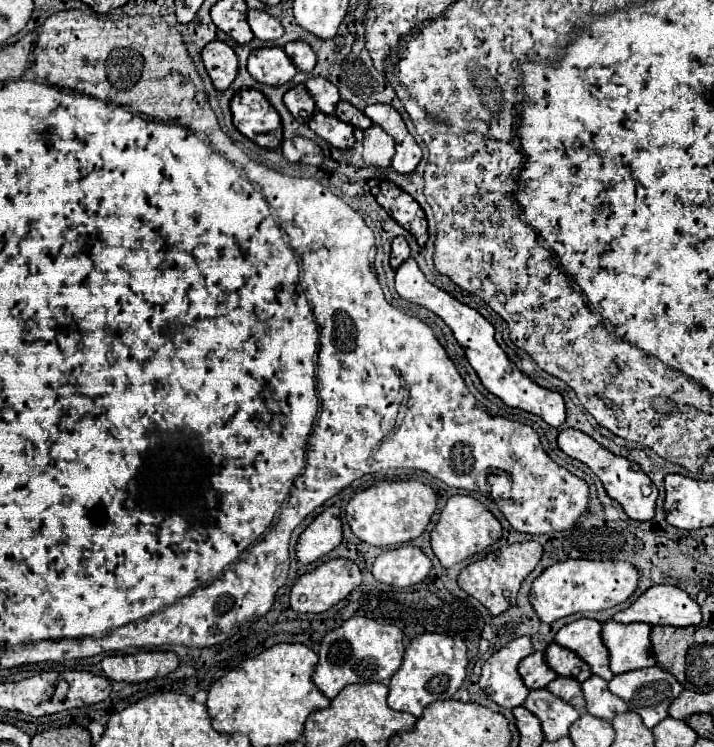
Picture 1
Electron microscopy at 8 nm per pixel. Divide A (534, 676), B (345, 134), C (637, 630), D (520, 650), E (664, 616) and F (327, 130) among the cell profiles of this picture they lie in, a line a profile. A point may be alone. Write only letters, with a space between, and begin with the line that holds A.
A
B F
C
D
E

